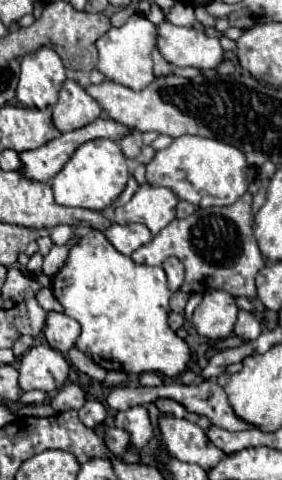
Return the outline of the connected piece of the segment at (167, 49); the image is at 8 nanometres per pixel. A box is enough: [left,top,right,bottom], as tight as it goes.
[156,20,224,68]

